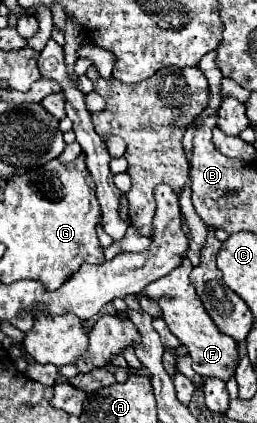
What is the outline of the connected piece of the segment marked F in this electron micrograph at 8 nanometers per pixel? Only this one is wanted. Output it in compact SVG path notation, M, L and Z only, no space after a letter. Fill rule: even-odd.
M184 258L180 262L178 268L174 268L168 276L152 282L150 286L146 286L144 294L158 302L160 310L162 310L162 318L166 320L170 332L180 340L182 346L188 348L190 358L192 358L192 368L196 374L208 378L220 378L220 380L228 380L234 374L234 366L238 360L238 352L236 352L236 340L230 336L224 336L220 330L216 330L214 322L210 320L210 316L206 314L196 290L192 288L188 276L192 272L192 262L188 258Z

